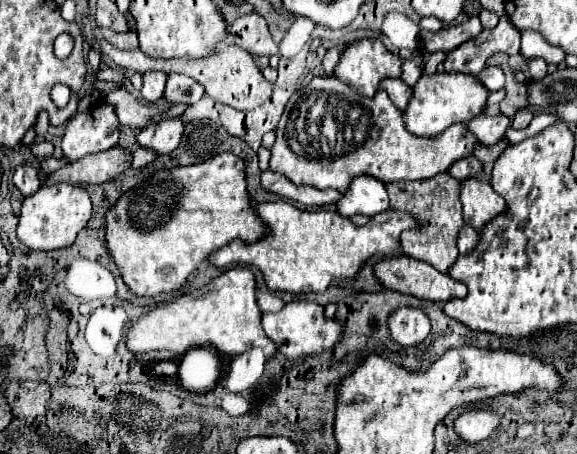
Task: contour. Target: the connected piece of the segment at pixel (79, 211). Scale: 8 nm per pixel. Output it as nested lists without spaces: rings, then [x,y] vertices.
[[[52,184],[48,188],[40,188],[36,194],[28,196],[22,204],[20,224],[18,224],[18,240],[28,250],[58,250],[74,244],[78,232],[86,228],[92,214],[90,196],[82,186],[74,184]]]

